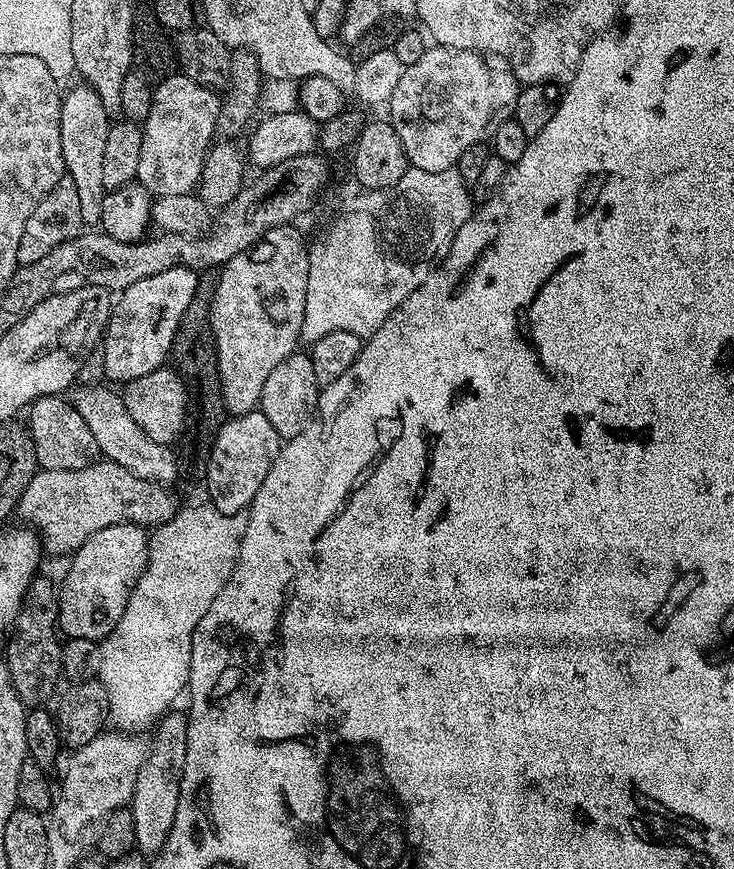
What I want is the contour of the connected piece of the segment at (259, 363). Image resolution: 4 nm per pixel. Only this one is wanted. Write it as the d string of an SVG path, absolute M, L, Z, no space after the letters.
M283 224L219 269L212 299L212 332L216 335L220 393L229 417L259 409L266 378L301 343L309 255L303 234L296 226Z

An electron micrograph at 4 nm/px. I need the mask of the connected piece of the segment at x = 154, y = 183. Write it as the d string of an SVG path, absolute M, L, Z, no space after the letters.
M169 74L155 85L150 114L142 122L144 141L136 175L153 197L186 194L199 185L204 159L216 136L220 101L213 89L183 74Z

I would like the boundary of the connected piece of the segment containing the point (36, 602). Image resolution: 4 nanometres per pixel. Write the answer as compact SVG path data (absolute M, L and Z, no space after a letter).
M44 574L37 575L26 590L20 612L16 615L16 623L12 625L6 640L8 643L6 663L10 670L10 678L14 682L18 698L25 706L47 705L56 683L61 683L62 640L58 635L59 619L60 593L57 585L51 584Z

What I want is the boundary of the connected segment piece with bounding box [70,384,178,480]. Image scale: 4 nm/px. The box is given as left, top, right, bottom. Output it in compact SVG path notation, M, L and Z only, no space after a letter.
M105 385L77 387L70 398L71 404L74 406L78 414L82 418L82 422L87 424L88 430L92 433L99 453L108 460L112 460L115 464L125 466L126 470L130 470L136 477L145 480L148 472L152 472L152 468L158 466L158 460L175 460L178 458L177 453L166 444L154 442L152 438L141 427L137 426L129 412L125 408L123 397Z

